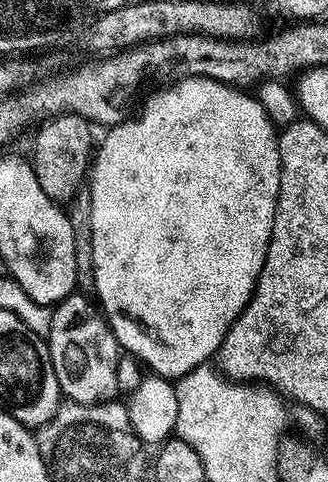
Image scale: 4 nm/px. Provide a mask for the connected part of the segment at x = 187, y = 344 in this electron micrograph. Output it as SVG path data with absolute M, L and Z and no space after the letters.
M182 77L180 81L170 84L168 87L161 87L158 93L153 93L145 101L145 106L141 109L141 117L133 117L122 119L108 130L109 133L101 141L101 146L96 146L95 156L91 161L91 177L93 173L93 186L88 186L88 193L90 195L90 209L89 209L89 223L91 229L91 251L93 252L93 289L97 293L96 300L101 300L100 308L103 310L103 316L109 323L109 328L112 329L118 346L122 350L125 349L129 353L134 353L141 361L146 361L150 365L149 369L154 374L168 379L178 379L184 376L185 373L190 372L197 365L205 365L216 354L221 347L221 341L225 338L225 332L233 326L237 316L245 310L245 304L251 299L253 289L257 286L259 275L263 271L263 263L267 255L267 247L271 239L271 227L275 219L275 207L277 206L277 196L279 195L279 183L281 182L281 160L279 159L279 151L277 150L277 137L275 136L275 126L269 120L267 111L257 100L256 96L247 94L240 88L232 85L224 85L222 81L213 81L209 77Z

